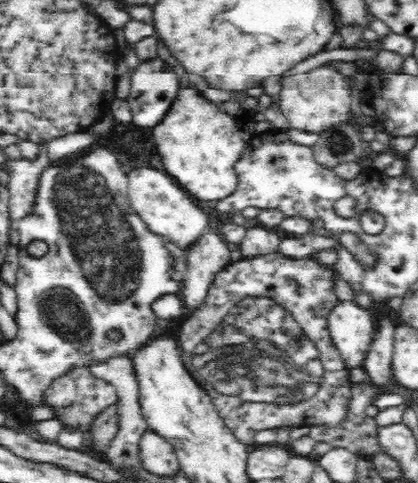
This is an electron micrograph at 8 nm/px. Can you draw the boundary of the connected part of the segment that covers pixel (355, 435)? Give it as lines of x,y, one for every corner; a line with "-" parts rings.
348,410
346,418
335,425
310,425
309,435
316,441
328,443
331,447
344,447
356,453
362,450
366,455
373,457
384,454
376,440
378,425
372,416
352,414

